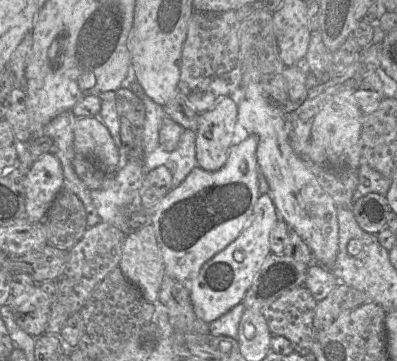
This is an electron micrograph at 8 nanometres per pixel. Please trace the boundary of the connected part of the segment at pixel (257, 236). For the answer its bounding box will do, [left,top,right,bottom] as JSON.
[184,193,279,323]

